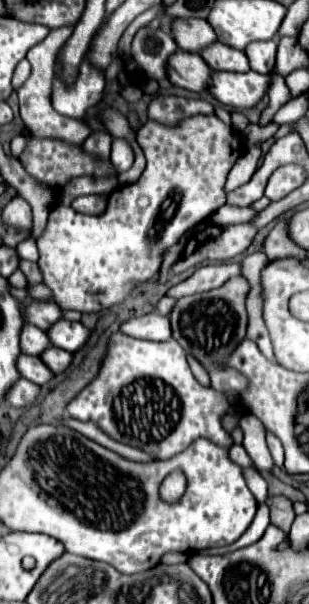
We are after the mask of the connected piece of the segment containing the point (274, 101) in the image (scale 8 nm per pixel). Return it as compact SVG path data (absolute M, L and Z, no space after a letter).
M271 70L271 72L269 72L269 78L271 78L271 82L269 82L269 92L267 92L267 94L269 94L269 105L261 113L261 126L267 126L277 110L279 110L285 102L289 102L289 90L287 90L287 86L285 86L283 76L279 76L275 70Z

